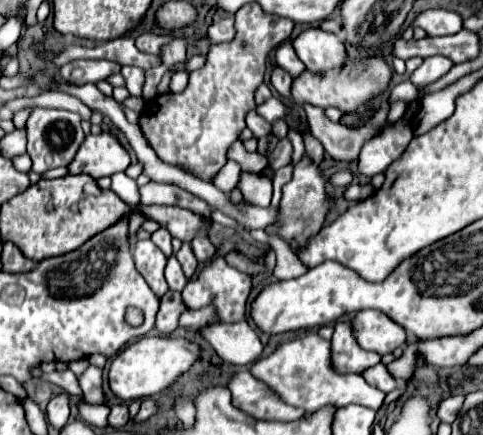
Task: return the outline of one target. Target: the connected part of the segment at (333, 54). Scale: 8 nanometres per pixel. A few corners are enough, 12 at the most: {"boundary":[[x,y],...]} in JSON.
{"boundary":[[309,28],[293,48],[309,72],[345,66],[343,40]]}

